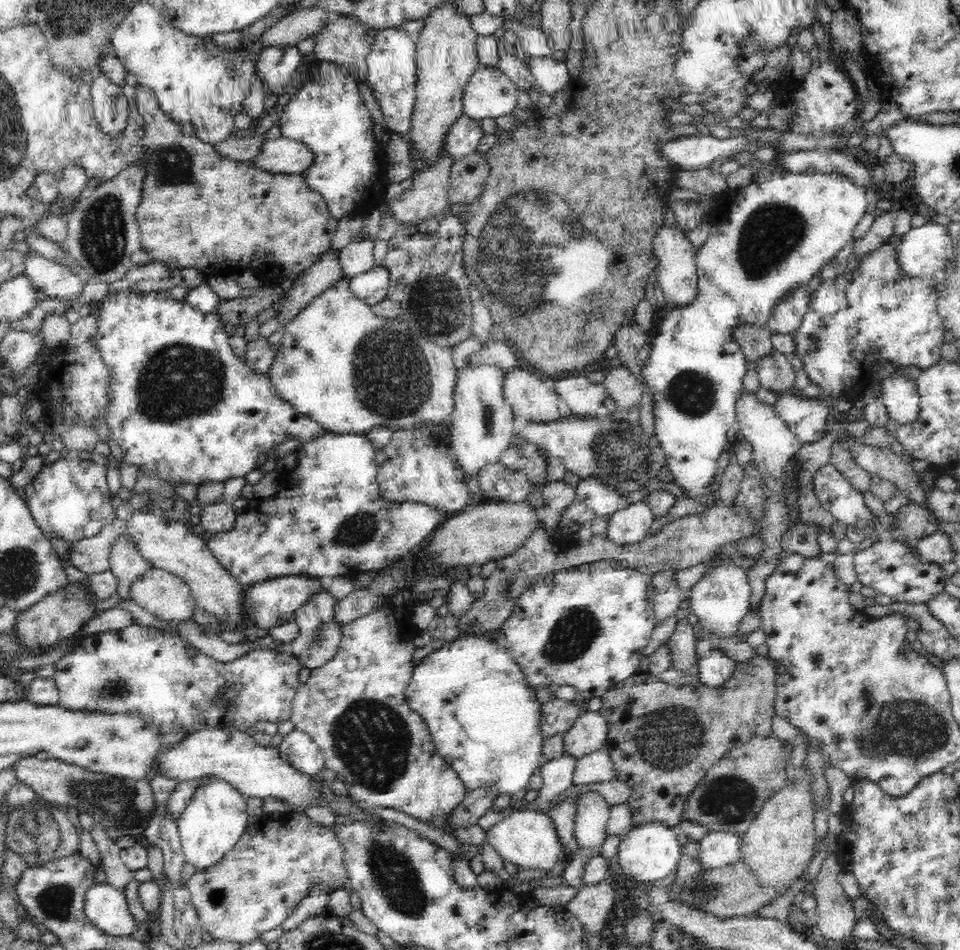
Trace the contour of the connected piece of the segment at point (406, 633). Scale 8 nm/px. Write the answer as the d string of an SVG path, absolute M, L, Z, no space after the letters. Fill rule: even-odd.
M391 598L384 600L380 606L376 606L376 610L369 611L368 614L361 615L360 618L356 618L356 620L340 627L341 638L340 642L337 643L336 654L328 662L324 663L324 666L318 666L311 670L309 678L305 682L298 684L289 720L292 722L294 729L298 729L298 731L302 731L302 733L312 737L312 740L320 747L320 751L324 755L325 768L334 771L336 777L346 783L349 794L356 801L382 808L394 808L394 810L400 810L400 812L424 823L432 823L439 817L450 815L462 803L467 791L464 789L464 784L460 781L458 774L447 765L444 758L437 754L424 719L408 706L405 690L410 682L412 671L415 669L414 664L412 664L412 654L417 649L414 646L414 638L416 638L418 629L414 625L412 605L407 606L406 610L400 610L400 608L392 608L391 601Z

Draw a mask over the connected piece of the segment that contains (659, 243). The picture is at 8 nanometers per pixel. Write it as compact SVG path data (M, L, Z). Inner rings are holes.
M662 225L651 242L658 263L657 284L655 286L658 289L660 300L666 300L668 306L669 302L672 302L672 309L683 309L684 306L690 306L698 294L698 274L695 263L697 250L689 237L689 234L680 227L671 228Z

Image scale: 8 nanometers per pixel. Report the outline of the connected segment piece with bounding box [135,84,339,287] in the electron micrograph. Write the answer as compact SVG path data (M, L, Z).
M138 85L135 88L135 102L139 113L143 116L145 124L145 132L142 137L142 152L144 154L144 184L141 187L141 200L140 206L136 208L136 220L140 227L140 246L144 252L148 253L150 260L163 262L166 266L172 269L185 269L185 268L214 268L220 270L221 273L224 268L248 268L260 283L266 287L286 286L309 266L312 266L316 261L322 258L322 254L326 253L332 246L332 238L336 234L338 228L338 219L334 218L329 210L328 203L320 193L308 189L308 185L304 182L304 177L301 175L293 174L272 174L262 169L256 168L248 162L238 162L226 158L220 153L216 152L214 145L202 142L199 138L193 135L183 135L181 132L182 125L174 122L164 111L159 107L158 99L152 89L144 85Z

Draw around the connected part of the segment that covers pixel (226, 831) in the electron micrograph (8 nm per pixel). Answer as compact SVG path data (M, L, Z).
M211 778L196 790L192 802L184 809L178 822L181 837L181 852L185 862L196 868L196 872L215 866L238 842L248 827L247 800L224 780Z

